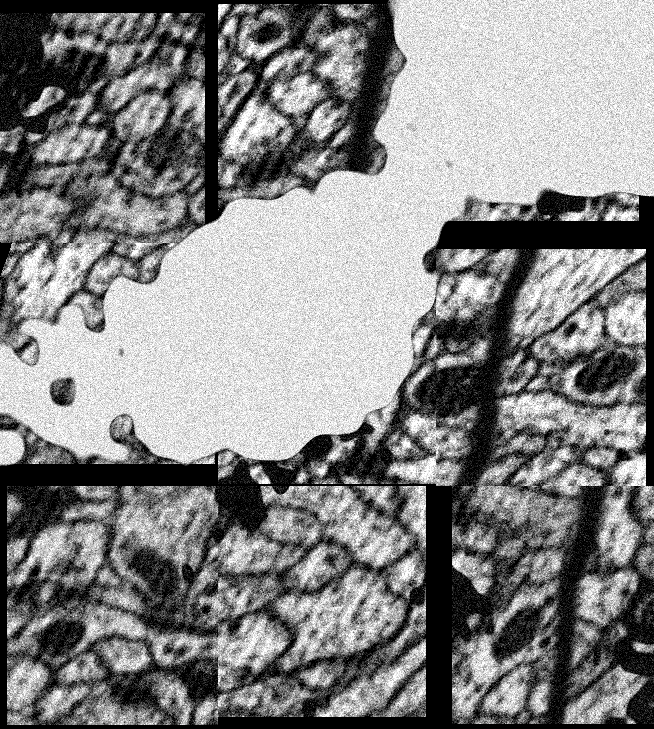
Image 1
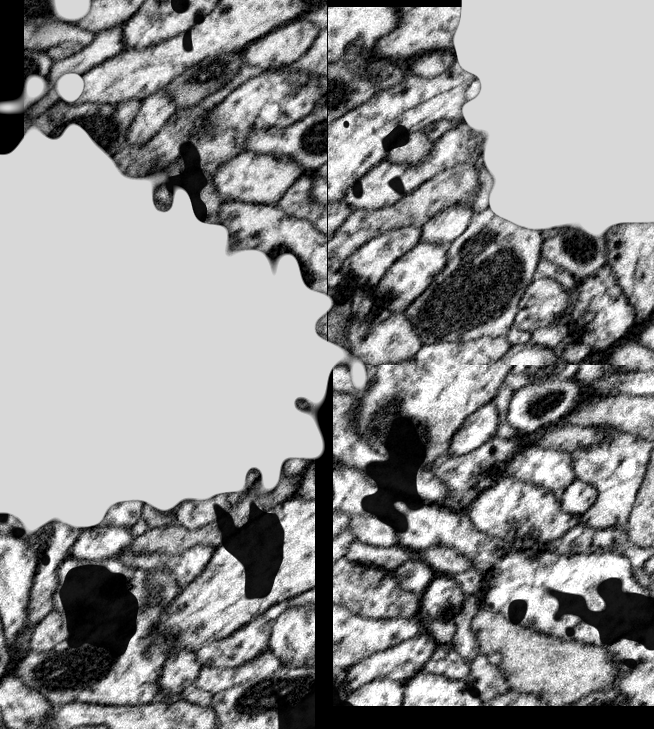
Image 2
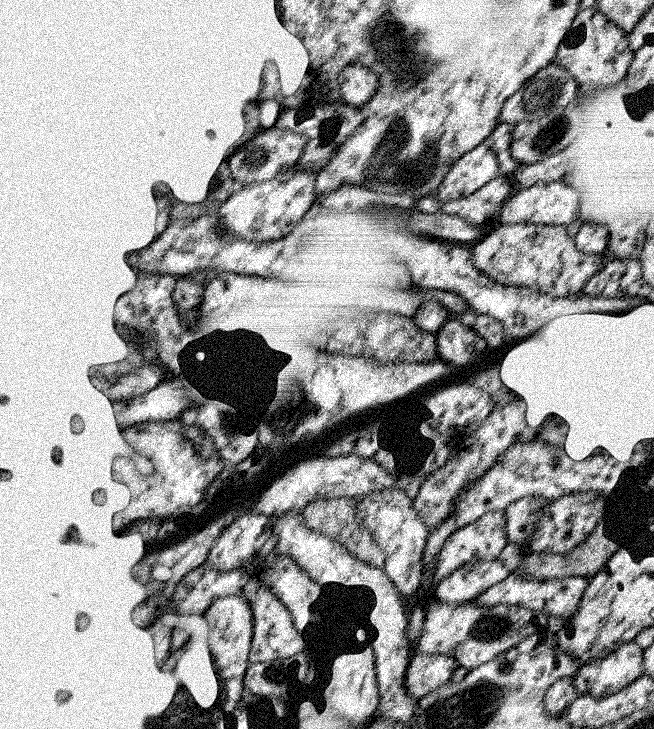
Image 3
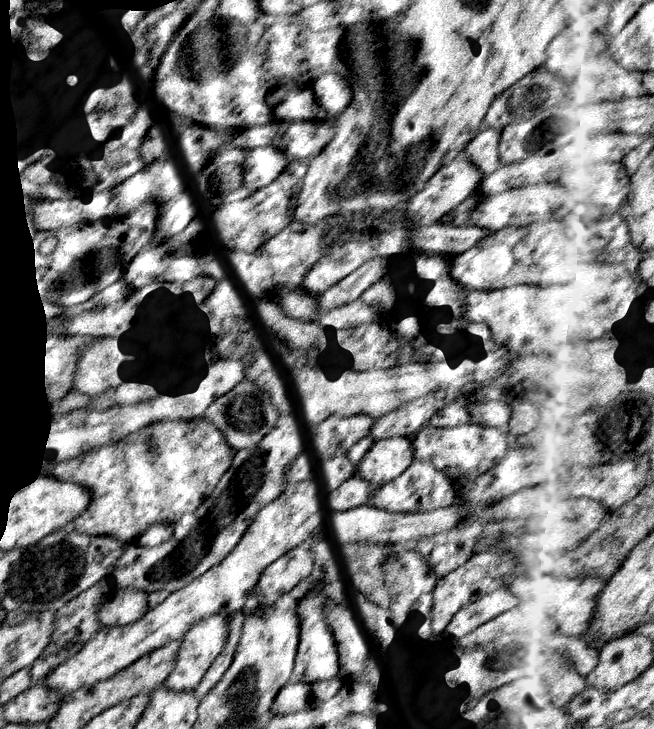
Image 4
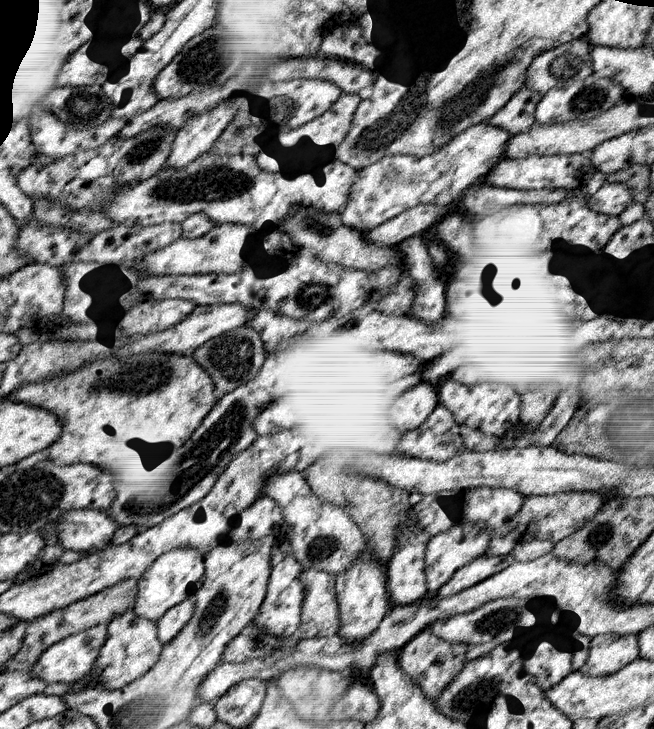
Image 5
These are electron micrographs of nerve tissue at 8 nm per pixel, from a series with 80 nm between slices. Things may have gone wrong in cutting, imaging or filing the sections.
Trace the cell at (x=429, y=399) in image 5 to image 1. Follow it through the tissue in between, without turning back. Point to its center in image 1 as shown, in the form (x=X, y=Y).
(x=146, y=114)

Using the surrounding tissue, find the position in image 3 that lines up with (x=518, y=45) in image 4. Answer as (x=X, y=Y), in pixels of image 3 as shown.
(x=532, y=39)

